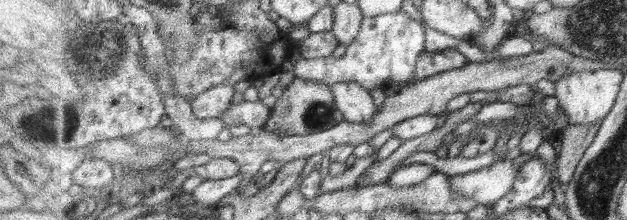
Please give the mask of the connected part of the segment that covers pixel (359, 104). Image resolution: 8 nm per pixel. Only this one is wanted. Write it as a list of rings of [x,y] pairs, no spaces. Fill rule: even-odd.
[[[342,82],[331,85],[335,94],[335,106],[343,118],[353,124],[365,124],[377,116],[377,104],[369,89],[356,82]]]

